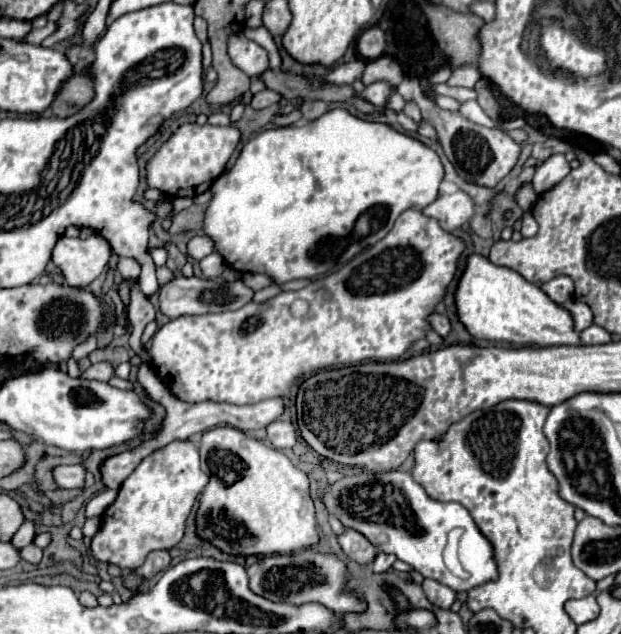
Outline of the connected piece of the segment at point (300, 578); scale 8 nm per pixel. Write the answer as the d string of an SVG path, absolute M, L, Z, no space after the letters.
M309 548L303 552L295 552L295 554L265 556L247 568L247 576L249 576L249 588L255 594L265 596L267 600L273 600L273 602L291 602L291 604L319 602L319 604L335 610L335 614L339 614L339 616L343 616L345 612L363 612L365 610L365 604L359 600L357 594L345 592L345 588L343 588L345 564L333 554L313 552Z

